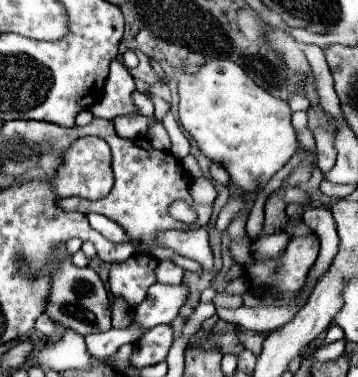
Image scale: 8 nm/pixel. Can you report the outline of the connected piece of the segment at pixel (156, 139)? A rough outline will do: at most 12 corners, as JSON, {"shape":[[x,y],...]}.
{"shape":[[152,123],[146,137],[154,149],[170,149],[170,137],[162,123]]}

